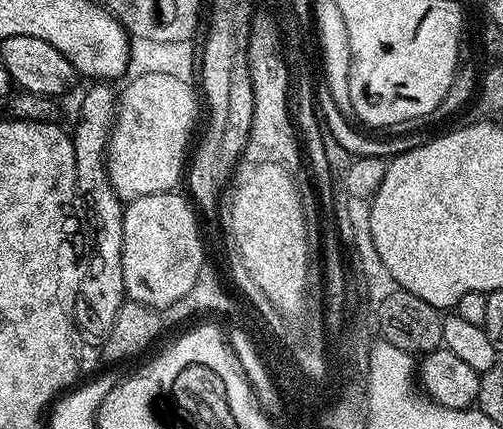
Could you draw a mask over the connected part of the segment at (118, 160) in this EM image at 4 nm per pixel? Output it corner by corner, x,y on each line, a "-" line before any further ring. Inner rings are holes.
148,73
128,83
117,99
115,125
111,128
107,152
111,184
124,201
140,195
167,193
178,188
175,187
178,183
180,186
189,144
196,134
195,118
201,115
201,103
190,82
164,73

